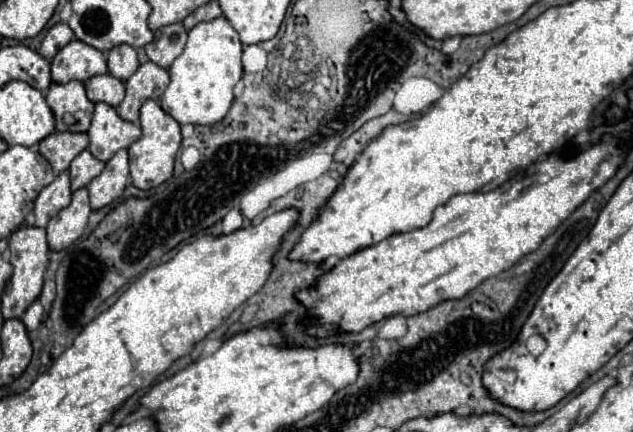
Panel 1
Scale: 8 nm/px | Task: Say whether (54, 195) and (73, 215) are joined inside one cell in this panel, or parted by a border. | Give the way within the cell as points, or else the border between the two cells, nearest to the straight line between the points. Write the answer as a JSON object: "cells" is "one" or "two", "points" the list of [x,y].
{"cells":"two","points":[[46,228],[51,217],[54,217],[59,211],[69,206],[72,192]]}

